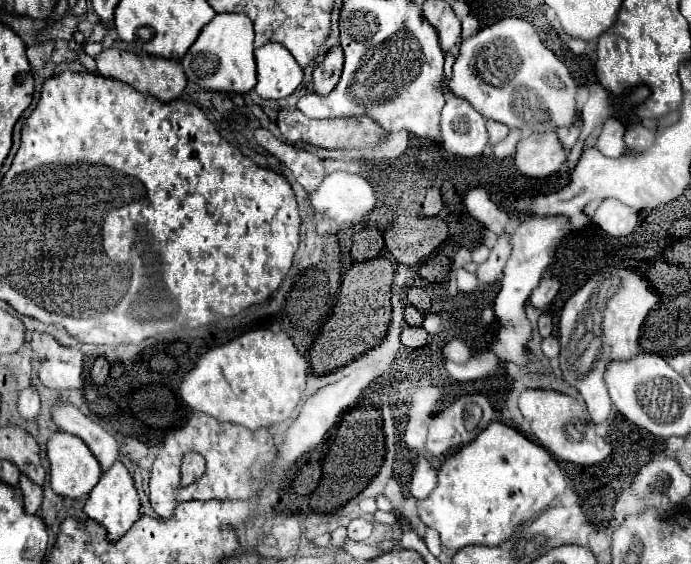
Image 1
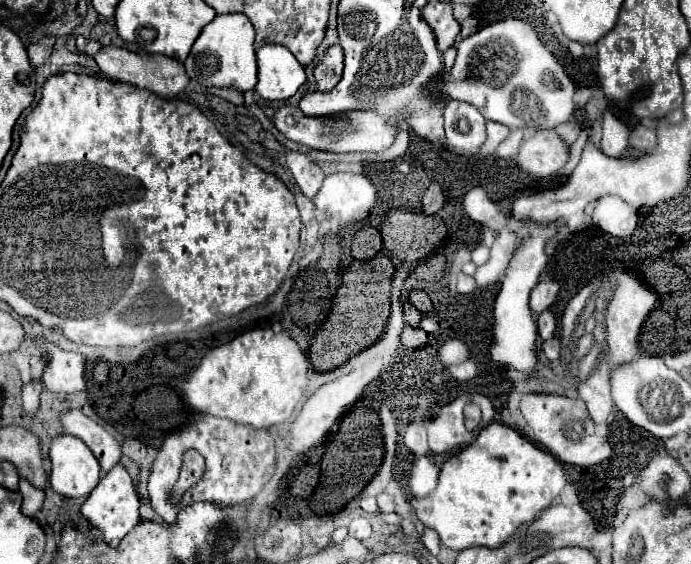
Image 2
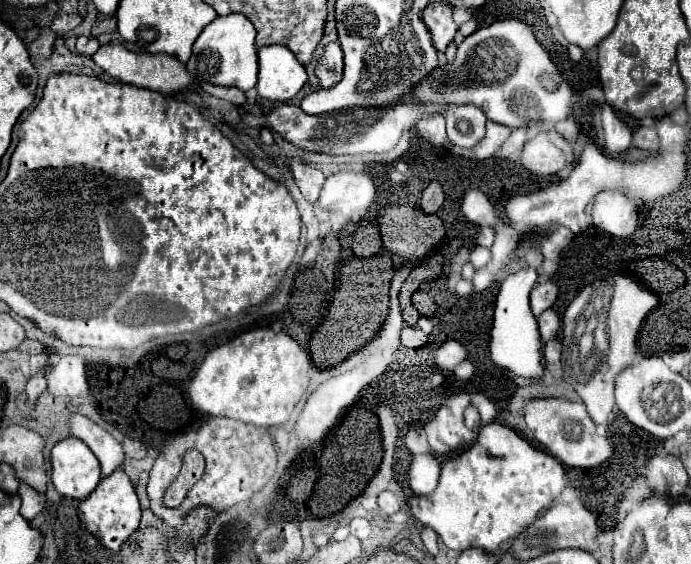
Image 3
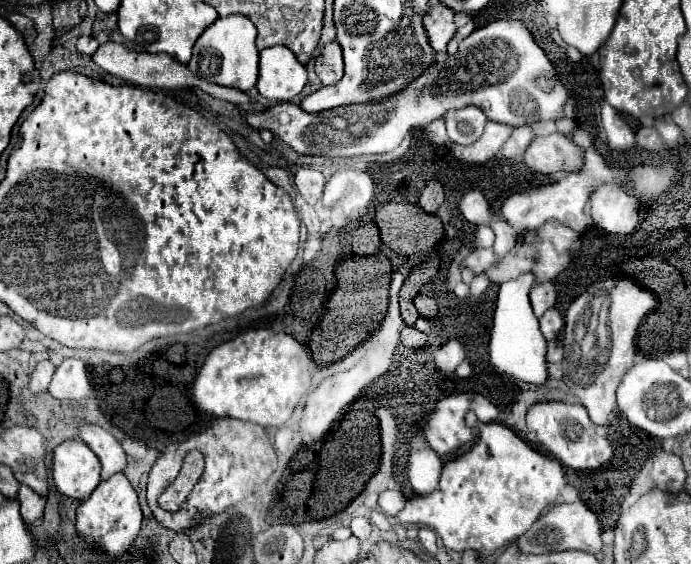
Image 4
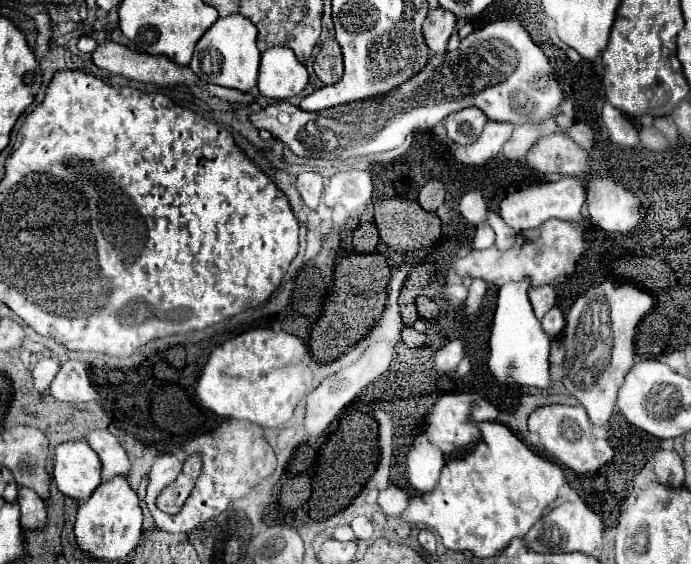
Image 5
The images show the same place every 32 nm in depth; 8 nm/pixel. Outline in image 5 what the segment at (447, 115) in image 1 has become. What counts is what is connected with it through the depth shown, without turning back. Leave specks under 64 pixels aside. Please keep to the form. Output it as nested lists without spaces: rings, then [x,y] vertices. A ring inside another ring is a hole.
[[[464,108],[446,118],[446,130],[454,142],[472,144],[482,134],[486,120],[488,118],[480,108]]]

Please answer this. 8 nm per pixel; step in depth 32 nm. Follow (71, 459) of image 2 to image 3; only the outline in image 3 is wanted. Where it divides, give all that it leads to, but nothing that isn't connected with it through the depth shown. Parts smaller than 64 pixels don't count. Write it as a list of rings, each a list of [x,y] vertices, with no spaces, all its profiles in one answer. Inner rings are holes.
[[[65,438],[51,450],[52,484],[58,494],[84,500],[100,482],[100,462],[78,438]]]

